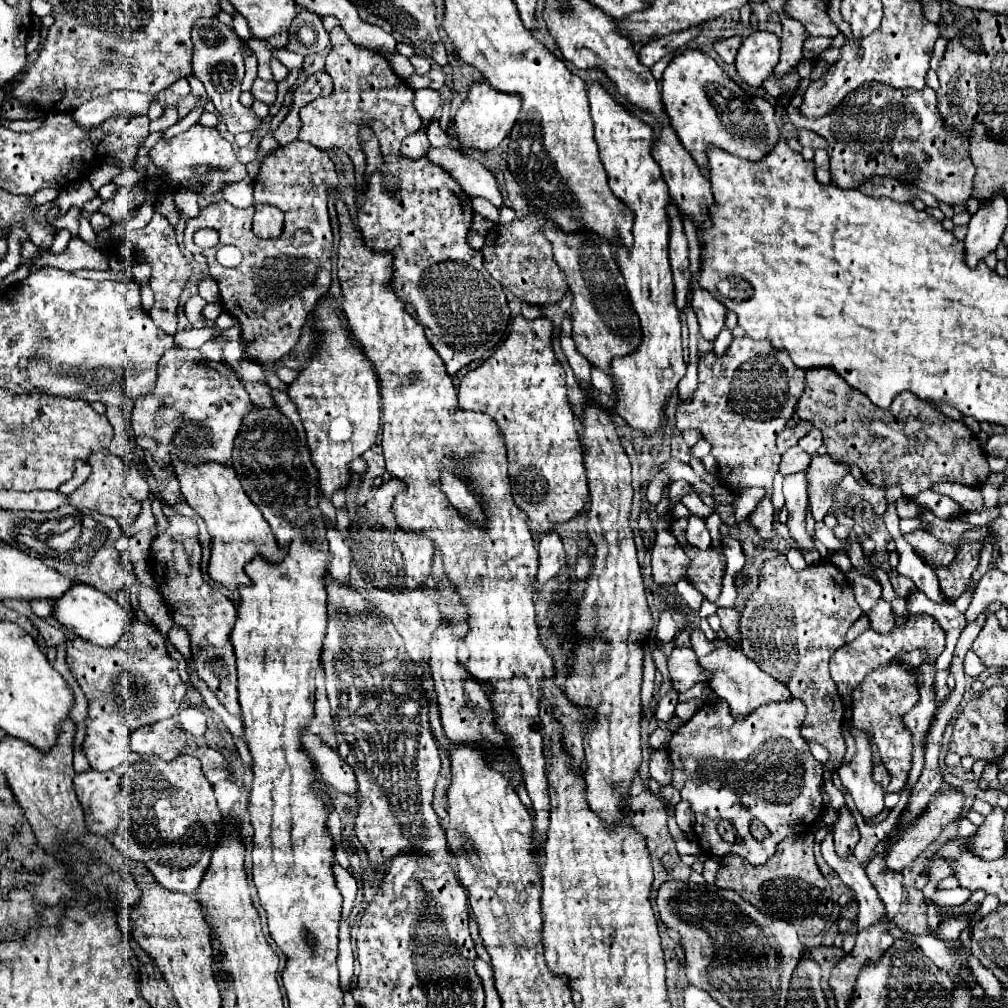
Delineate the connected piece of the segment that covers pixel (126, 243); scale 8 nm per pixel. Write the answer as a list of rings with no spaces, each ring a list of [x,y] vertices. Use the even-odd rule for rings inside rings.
[[[155,212],[146,227],[131,231],[124,238],[118,248],[118,253],[123,259],[130,259],[137,254],[144,255],[144,263],[148,263],[152,267],[150,287],[154,291],[154,305],[150,309],[150,317],[162,331],[174,335],[176,333],[176,321],[178,321],[176,319],[178,299],[180,299],[180,293],[182,293],[184,285],[188,283],[188,279],[192,275],[190,263],[186,261],[186,257],[178,249],[174,227],[162,215]]]

